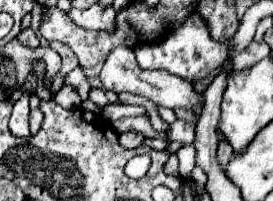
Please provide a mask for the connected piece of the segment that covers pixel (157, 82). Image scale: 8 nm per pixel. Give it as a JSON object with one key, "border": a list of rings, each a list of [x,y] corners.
{"border":[[[116,48],[114,52],[110,52],[110,56],[106,58],[106,62],[102,66],[100,80],[102,80],[104,90],[116,92],[116,94],[130,92],[130,94],[142,96],[142,98],[154,102],[156,106],[164,106],[164,108],[194,110],[194,106],[204,102],[204,94],[198,92],[190,82],[186,82],[170,72],[162,72],[162,70],[142,70],[130,48]]]}

